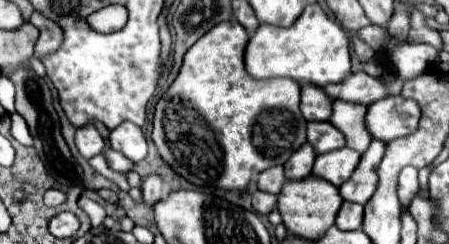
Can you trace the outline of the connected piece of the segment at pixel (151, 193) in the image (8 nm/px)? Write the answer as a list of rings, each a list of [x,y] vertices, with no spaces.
[[[148,175],[142,183],[142,195],[144,195],[144,201],[148,205],[154,205],[156,201],[162,199],[162,193],[164,193],[164,181],[160,175]]]

